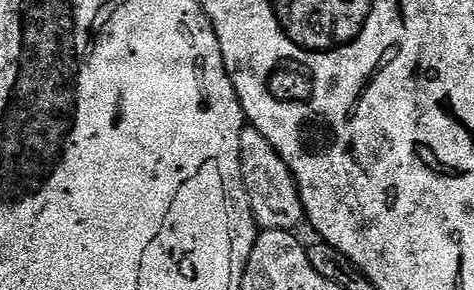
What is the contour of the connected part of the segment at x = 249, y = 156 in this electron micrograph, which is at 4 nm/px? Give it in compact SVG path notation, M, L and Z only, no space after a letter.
M245 125L240 134L240 163L242 164L242 180L250 200L252 215L256 217L256 224L260 230L291 230L297 229L299 222L305 221L304 205L300 199L300 190L296 186L294 176L282 160L278 152L252 126Z

